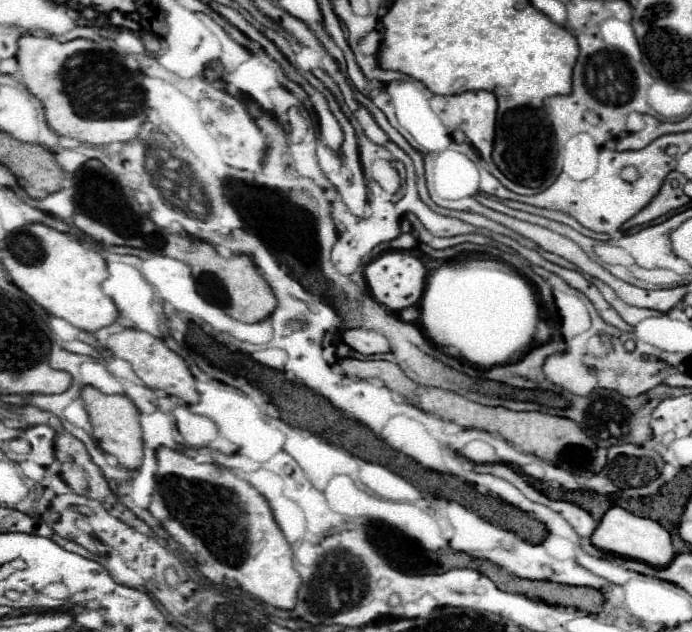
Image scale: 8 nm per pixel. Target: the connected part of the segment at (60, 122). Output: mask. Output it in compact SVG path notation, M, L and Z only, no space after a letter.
M22 35L18 39L18 53L16 53L16 59L18 59L18 67L20 67L20 83L34 95L42 101L44 109L46 109L46 121L48 121L48 127L58 133L58 135L64 135L64 137L74 137L82 143L90 143L90 145L106 145L106 143L114 143L114 141L130 141L130 139L136 139L138 137L138 131L140 131L140 125L144 123L146 119L146 105L144 105L144 89L142 89L142 83L140 83L140 73L138 71L130 71L124 63L122 63L122 57L114 51L102 51L96 47L94 41L88 41L88 39L74 39L74 41L68 41L68 43L60 43L56 41L54 37L34 37L34 35Z

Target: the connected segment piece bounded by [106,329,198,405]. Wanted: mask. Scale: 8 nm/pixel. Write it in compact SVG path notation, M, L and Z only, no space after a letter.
M124 329L120 333L114 333L108 337L106 341L108 351L114 357L120 357L124 361L128 361L132 365L132 369L136 371L136 375L144 381L144 385L148 385L150 389L160 389L168 395L180 397L182 401L190 403L198 403L198 391L196 391L196 379L192 377L188 365L184 363L184 359L180 355L176 355L174 351L170 351L162 339L138 331L138 329Z

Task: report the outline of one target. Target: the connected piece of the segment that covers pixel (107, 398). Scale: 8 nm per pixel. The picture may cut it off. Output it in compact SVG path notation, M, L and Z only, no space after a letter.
M86 385L82 389L82 399L92 423L92 435L98 441L100 449L114 455L120 465L126 469L136 469L142 463L142 429L138 421L136 405L124 395L104 395L98 389Z

